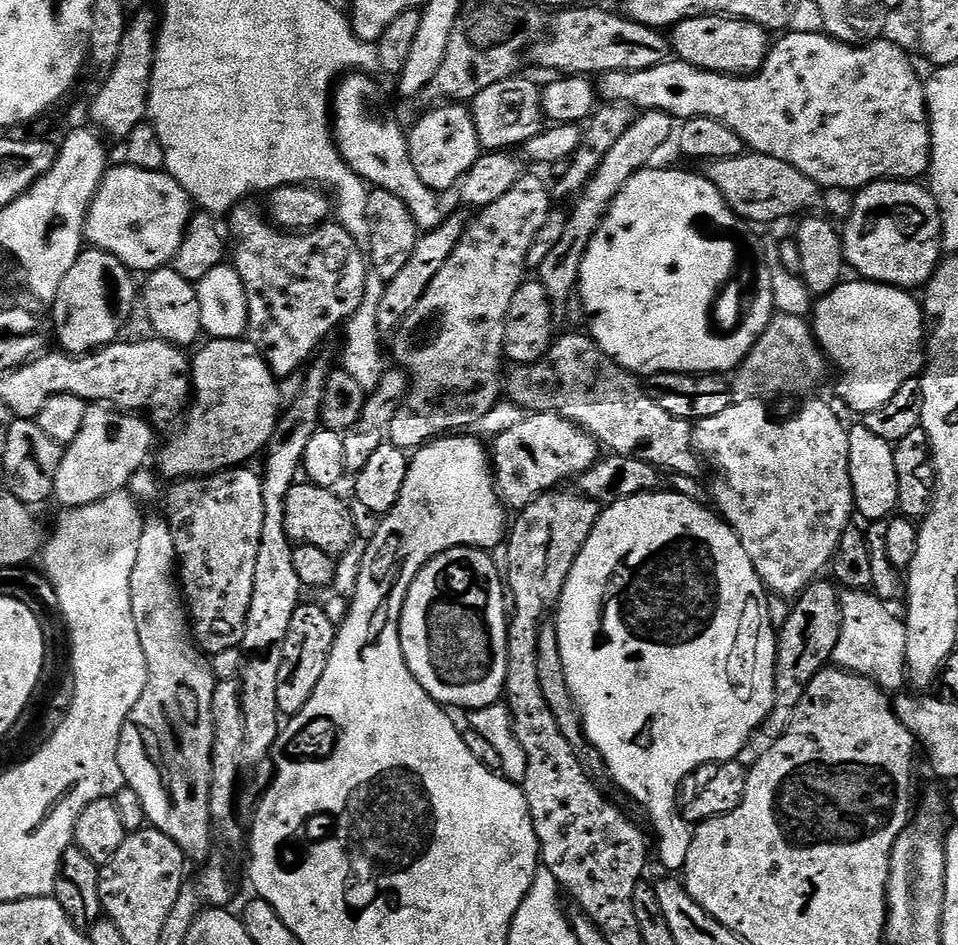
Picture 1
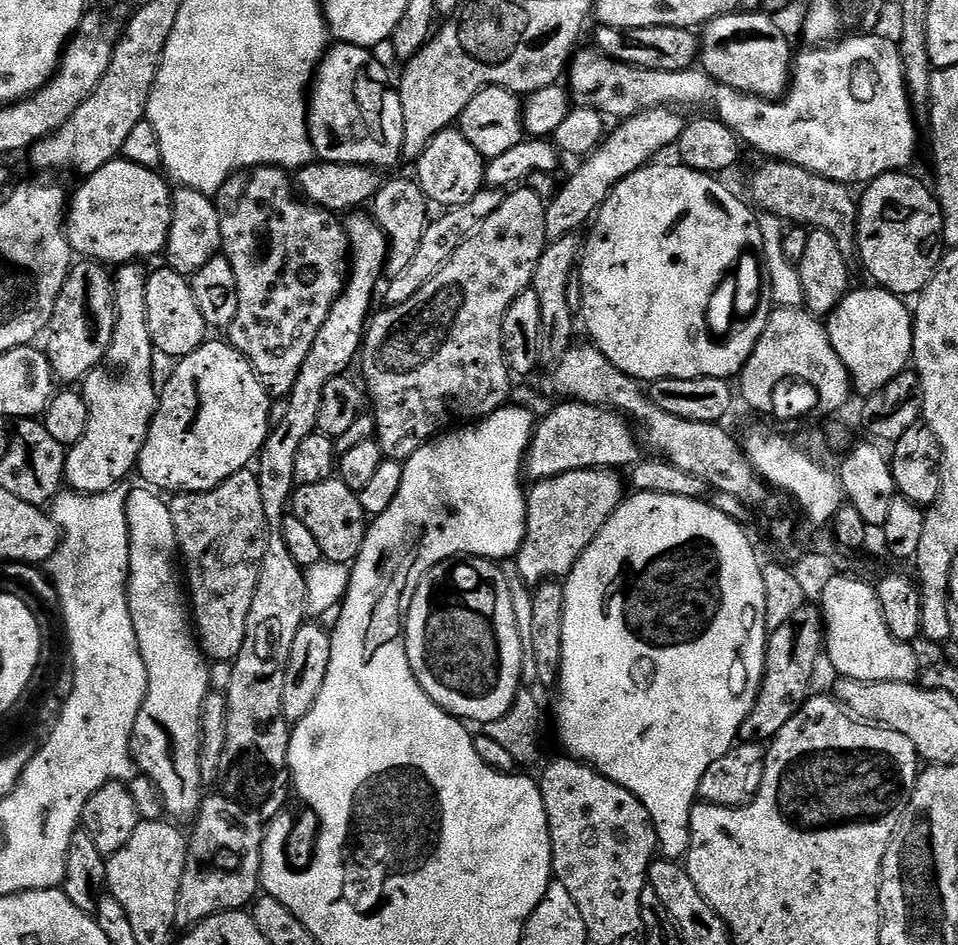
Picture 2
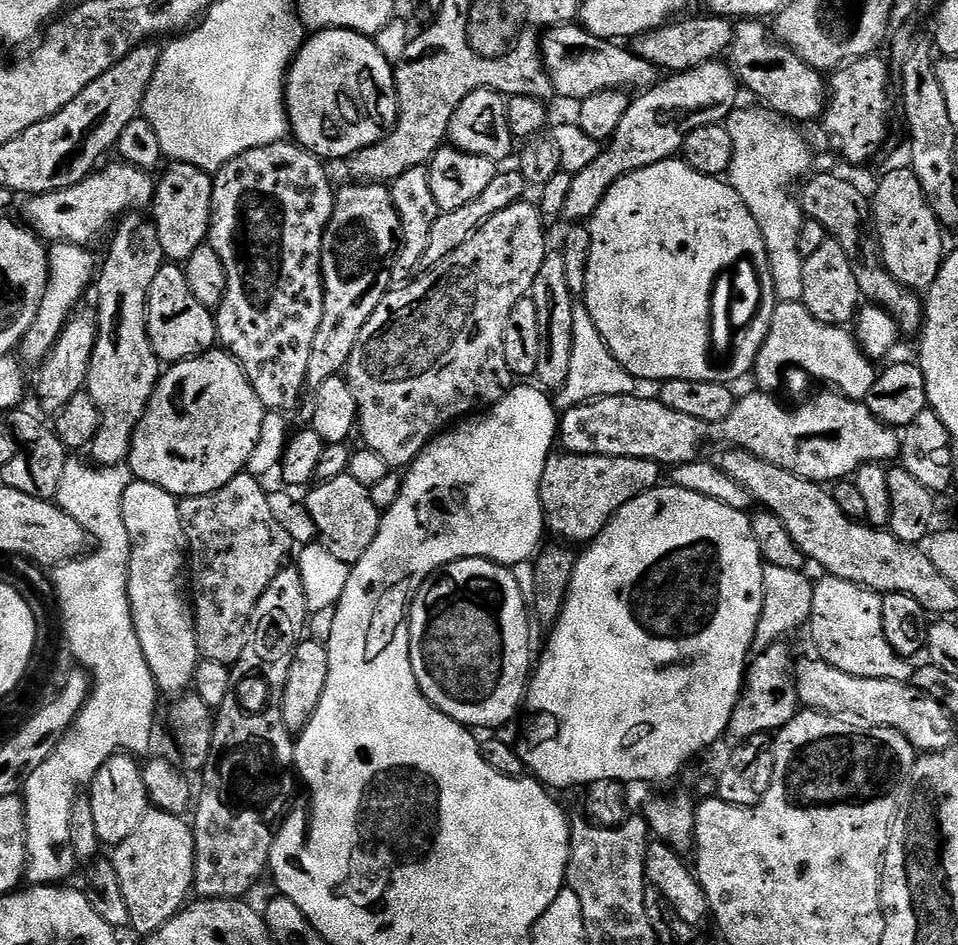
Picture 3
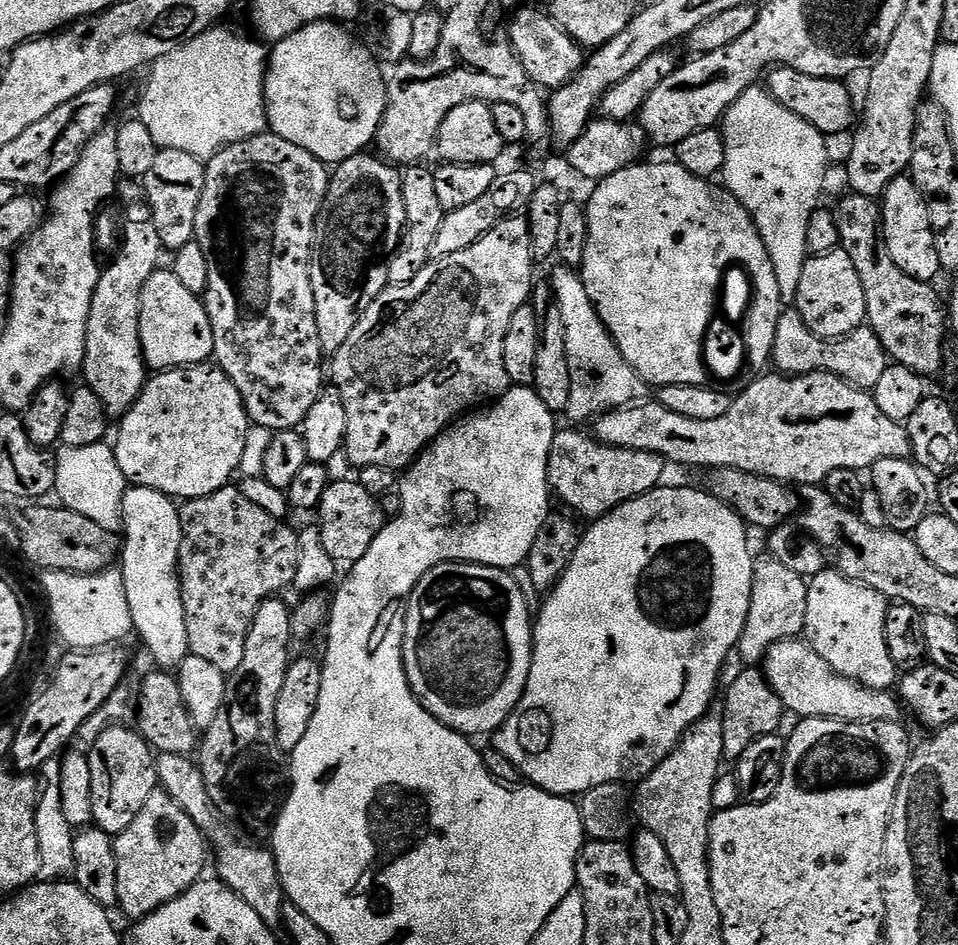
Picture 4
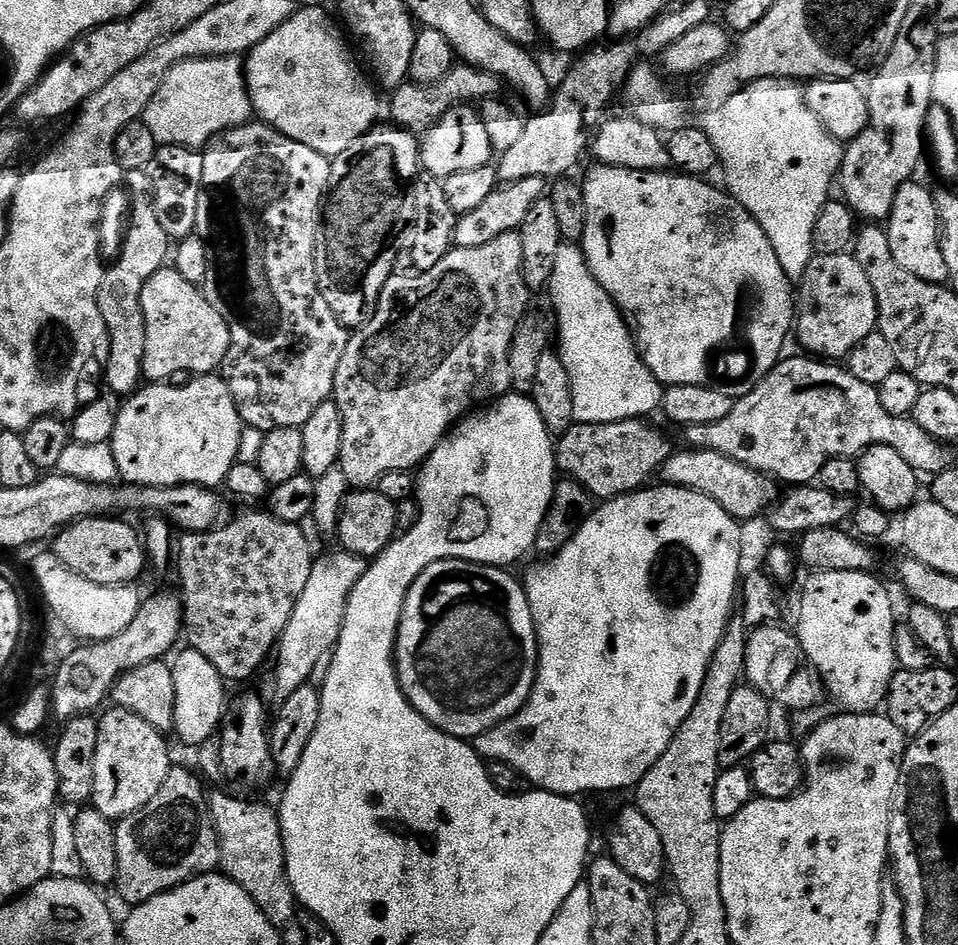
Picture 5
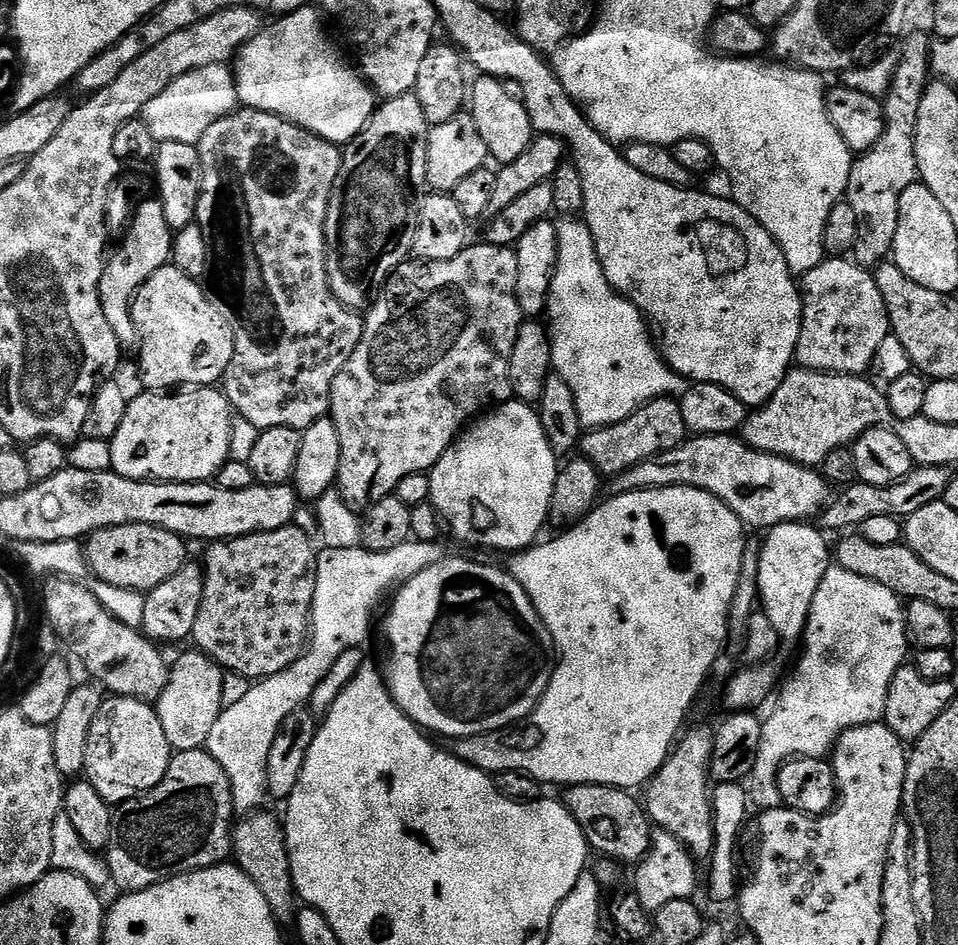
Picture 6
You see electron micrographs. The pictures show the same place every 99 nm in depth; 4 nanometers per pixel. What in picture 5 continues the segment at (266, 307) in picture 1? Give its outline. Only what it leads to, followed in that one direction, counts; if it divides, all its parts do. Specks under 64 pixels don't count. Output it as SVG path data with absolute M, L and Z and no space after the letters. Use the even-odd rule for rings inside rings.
M249 122L247 124L239 124L236 128L227 128L224 132L219 132L217 136L212 137L202 149L202 182L204 187L198 198L198 222L197 229L201 233L206 234L206 239L210 249L208 258L208 269L206 270L206 278L202 285L202 291L205 298L210 302L210 306L214 306L214 310L218 310L218 314L222 314L222 318L228 324L230 332L230 346L226 358L222 365L222 375L224 381L228 383L230 394L236 400L236 407L240 410L240 419L247 427L261 428L263 432L269 432L275 428L282 426L290 426L291 428L303 428L306 422L310 422L310 414L314 414L314 410L318 410L318 406L322 406L322 402L333 399L332 391L334 390L334 374L338 370L338 362L342 362L342 354L348 345L349 329L345 328L336 316L330 310L330 306L326 306L326 298L322 298L322 290L318 290L318 270L316 269L316 240L320 236L320 217L324 207L324 198L328 195L328 183L330 182L330 170L332 169L332 161L327 156L318 154L318 150L310 150L310 146L302 146L302 142L294 142L294 138L283 136L277 128L271 128L269 124L263 122Z

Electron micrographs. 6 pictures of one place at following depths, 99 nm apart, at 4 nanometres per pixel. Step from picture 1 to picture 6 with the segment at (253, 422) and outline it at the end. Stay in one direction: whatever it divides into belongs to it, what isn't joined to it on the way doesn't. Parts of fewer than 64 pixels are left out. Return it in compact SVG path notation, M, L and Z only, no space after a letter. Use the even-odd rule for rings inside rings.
M196 386L191 390L180 390L175 394L169 394L164 390L144 390L141 396L133 395L128 402L126 418L122 418L122 426L118 426L118 434L110 441L112 446L112 467L111 471L117 472L119 476L125 476L131 480L159 480L161 482L175 482L178 484L198 484L208 482L219 473L220 467L230 459L230 430L234 419L234 409L228 402L228 397L216 386Z

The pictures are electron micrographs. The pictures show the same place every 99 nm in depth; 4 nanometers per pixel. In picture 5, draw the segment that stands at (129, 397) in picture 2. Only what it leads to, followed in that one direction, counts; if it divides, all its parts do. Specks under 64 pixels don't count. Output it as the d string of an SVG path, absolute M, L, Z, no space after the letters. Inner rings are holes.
M144 194L136 200L132 208L132 225L124 236L124 253L116 260L116 265L109 267L102 278L102 286L98 290L98 310L102 314L102 322L108 331L108 350L104 364L104 380L108 383L107 391L121 398L127 398L141 387L144 374L144 351L146 350L146 326L142 314L142 290L146 282L158 269L165 267L170 256L170 241L166 230L162 230L158 222L158 214L154 214L151 195Z

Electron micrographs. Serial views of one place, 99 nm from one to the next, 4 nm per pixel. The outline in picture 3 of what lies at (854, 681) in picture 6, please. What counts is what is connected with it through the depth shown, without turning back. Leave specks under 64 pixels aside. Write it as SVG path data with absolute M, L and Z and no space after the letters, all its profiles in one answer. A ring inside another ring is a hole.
M827 574L821 575L821 580L815 581L815 588L813 590L813 610L810 619L810 627L812 626L812 640L816 643L819 659L825 660L830 666L838 666L838 670L846 670L846 674L857 676L858 678L890 678L891 680L902 680L905 682L911 681L912 673L914 671L913 665L905 657L900 656L890 646L890 642L886 642L886 634L882 630L882 596L879 592L871 592L868 588L858 586L854 582L846 582L837 576L829 576Z

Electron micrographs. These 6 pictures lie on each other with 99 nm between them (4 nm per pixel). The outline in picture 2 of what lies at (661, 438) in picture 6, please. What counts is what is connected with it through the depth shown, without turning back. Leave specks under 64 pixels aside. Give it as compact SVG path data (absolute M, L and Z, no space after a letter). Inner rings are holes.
M586 468L578 470L570 470L564 474L558 474L557 476L550 476L545 480L535 481L527 493L526 499L528 501L528 526L526 528L526 534L524 535L524 541L520 547L519 552L516 553L514 557L514 563L516 563L516 568L520 571L520 576L525 580L529 586L535 586L544 583L545 580L555 580L557 578L567 577L568 573L572 571L572 567L578 562L578 558L585 552L590 546L590 542L594 542L594 538L602 530L602 526L606 526L606 522L614 514L614 510L617 506L623 502L626 498L626 491L624 492L624 484L626 488L626 480L624 480L619 471L614 468Z

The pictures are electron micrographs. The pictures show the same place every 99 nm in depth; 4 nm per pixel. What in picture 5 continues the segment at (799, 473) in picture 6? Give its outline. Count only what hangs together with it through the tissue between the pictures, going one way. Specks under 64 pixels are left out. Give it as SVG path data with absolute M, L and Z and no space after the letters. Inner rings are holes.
M699 446L685 447L685 452L673 451L672 457L660 467L659 479L665 485L677 488L689 488L712 496L738 522L763 517L777 499L778 484L771 476L763 472L755 472L750 466L730 458L726 454L718 454L718 450Z

